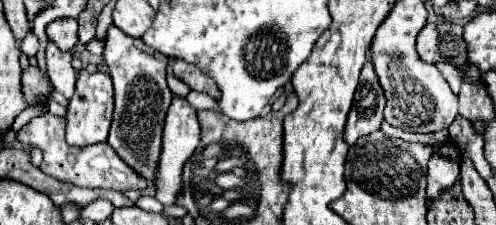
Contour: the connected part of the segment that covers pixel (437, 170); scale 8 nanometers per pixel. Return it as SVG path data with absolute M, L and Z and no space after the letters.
M431 157L429 161L429 171L427 171L427 197L433 201L439 197L439 193L447 187L451 187L457 181L459 175L459 163L451 159L441 159L441 157Z

